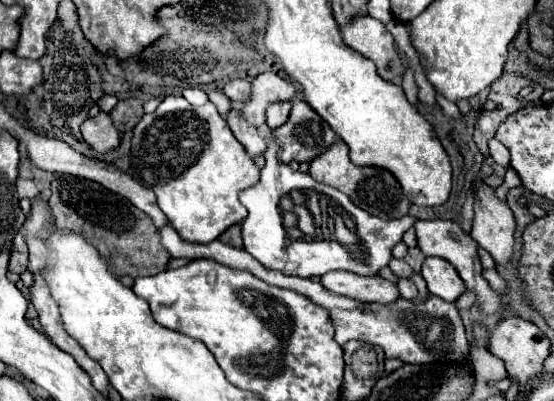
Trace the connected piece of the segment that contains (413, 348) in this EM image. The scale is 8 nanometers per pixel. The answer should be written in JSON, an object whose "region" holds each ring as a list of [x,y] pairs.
{"region":[[[432,296],[424,304],[398,298],[392,304],[368,304],[362,302],[354,310],[332,308],[330,320],[334,324],[334,338],[340,346],[348,340],[362,340],[372,346],[380,346],[386,358],[400,358],[406,364],[428,364],[428,362],[462,362],[470,348],[466,340],[464,324],[452,302]]]}

